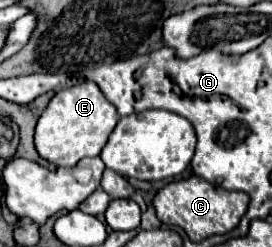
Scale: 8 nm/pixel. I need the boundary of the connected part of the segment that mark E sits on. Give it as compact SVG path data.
M83 82L59 90L43 110L35 128L35 148L41 158L57 166L73 166L85 156L99 156L109 134L119 122L119 114L93 82Z

